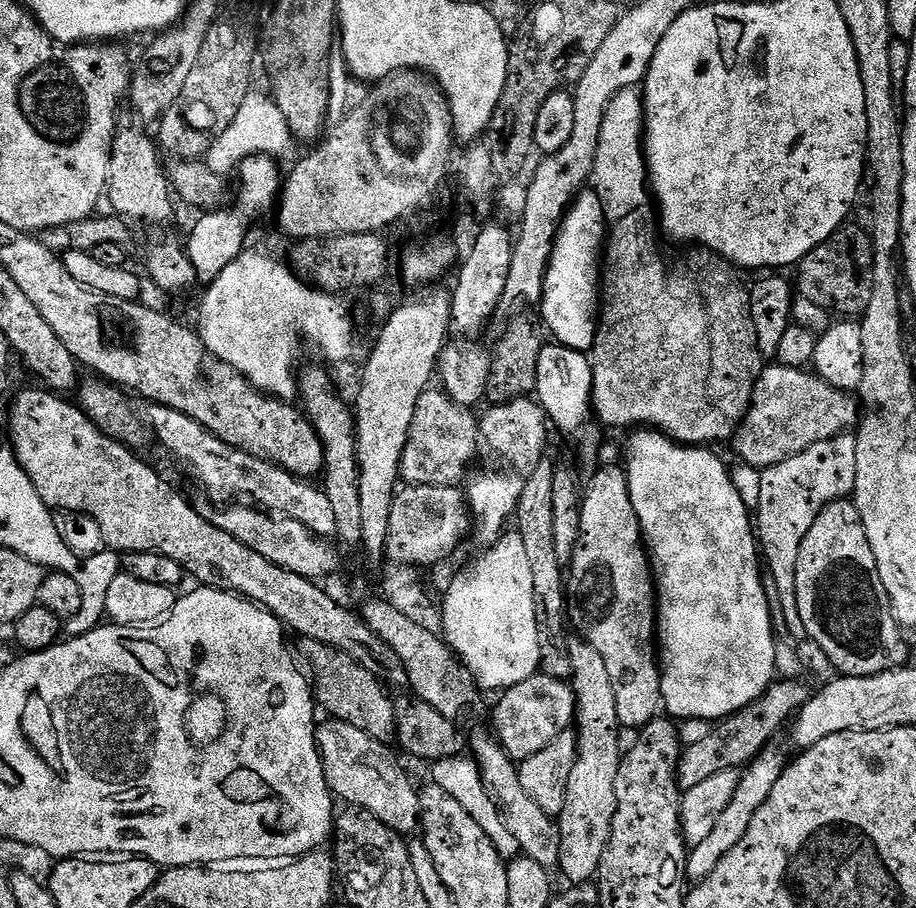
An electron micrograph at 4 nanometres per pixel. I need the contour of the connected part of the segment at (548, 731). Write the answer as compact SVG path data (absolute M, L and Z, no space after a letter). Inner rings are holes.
M537 674L518 682L518 686L507 689L500 698L496 704L496 713L492 716L496 723L494 735L508 751L508 755L517 762L538 754L538 750L550 746L550 742L554 742L558 734L573 727L576 695L572 693L571 683Z

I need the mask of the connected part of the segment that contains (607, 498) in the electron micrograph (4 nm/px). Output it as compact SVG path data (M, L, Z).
M608 464L597 467L591 475L592 482L587 483L586 491L582 496L580 505L580 537L576 543L576 549L572 555L571 564L566 568L566 595L568 598L568 619L571 627L576 628L577 633L582 634L583 639L588 640L598 654L602 654L606 662L606 671L610 673L610 679L614 681L614 698L618 702L618 718L625 729L639 730L651 723L652 720L661 719L664 699L662 698L662 682L660 681L660 665L658 663L658 641L656 638L656 585L652 574L652 565L648 558L648 549L644 546L644 535L640 532L638 514L634 514L634 502L630 502L630 486L628 485L628 473L623 467L616 464Z

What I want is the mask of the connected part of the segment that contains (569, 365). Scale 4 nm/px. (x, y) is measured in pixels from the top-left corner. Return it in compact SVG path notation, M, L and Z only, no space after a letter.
M546 344L540 352L538 361L538 382L534 393L535 399L545 413L545 417L551 425L566 438L568 438L575 450L580 462L579 467L587 472L593 471L599 463L598 456L602 446L603 427L594 419L592 411L593 370L591 359L583 352L574 351L557 344Z

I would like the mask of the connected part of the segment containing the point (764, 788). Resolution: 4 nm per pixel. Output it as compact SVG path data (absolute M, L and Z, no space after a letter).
M769 746L743 769L738 790L734 790L734 798L730 798L730 804L726 806L726 810L722 810L722 818L718 818L709 836L689 851L686 869L689 881L692 879L692 882L699 882L708 877L714 866L718 866L718 862L722 862L722 858L726 858L726 854L730 854L730 850L734 850L734 846L738 846L738 842L746 838L746 830L750 830L750 822L754 822L754 814L758 814L762 802L770 798L770 790L784 773L785 767L786 759L784 760L783 754L776 749L776 746Z

